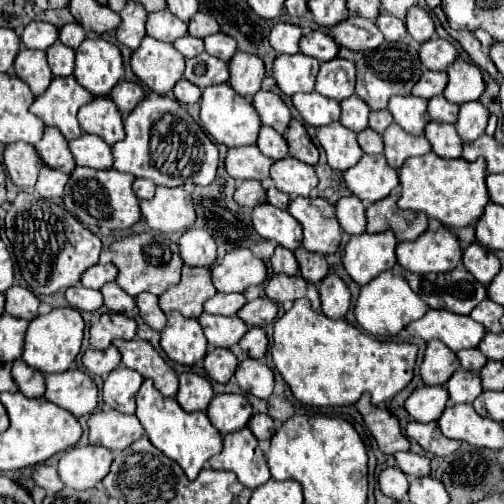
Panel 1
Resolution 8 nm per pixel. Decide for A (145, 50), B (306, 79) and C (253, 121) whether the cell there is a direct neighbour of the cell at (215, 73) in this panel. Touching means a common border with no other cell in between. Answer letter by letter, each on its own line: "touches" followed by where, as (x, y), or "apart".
A: touches (184, 68)
B: apart
C: touches (215, 84)

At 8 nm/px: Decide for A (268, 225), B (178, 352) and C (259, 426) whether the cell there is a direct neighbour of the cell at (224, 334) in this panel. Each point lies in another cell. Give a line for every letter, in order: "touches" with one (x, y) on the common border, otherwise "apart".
A: apart
B: touches (203, 331)
C: apart

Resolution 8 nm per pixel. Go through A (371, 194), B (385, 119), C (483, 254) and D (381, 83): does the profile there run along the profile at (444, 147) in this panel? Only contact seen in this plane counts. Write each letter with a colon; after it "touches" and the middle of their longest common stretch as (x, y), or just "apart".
A: apart
B: apart
C: apart
D: apart

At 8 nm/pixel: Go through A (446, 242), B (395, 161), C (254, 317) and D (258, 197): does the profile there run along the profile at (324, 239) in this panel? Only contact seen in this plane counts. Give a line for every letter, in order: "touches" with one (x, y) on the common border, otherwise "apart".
A: apart
B: apart
C: apart
D: apart

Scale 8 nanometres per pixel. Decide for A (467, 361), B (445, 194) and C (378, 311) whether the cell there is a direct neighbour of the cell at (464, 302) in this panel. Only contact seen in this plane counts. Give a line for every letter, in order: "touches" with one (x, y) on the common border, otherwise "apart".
A: apart
B: apart
C: touches (413, 290)

